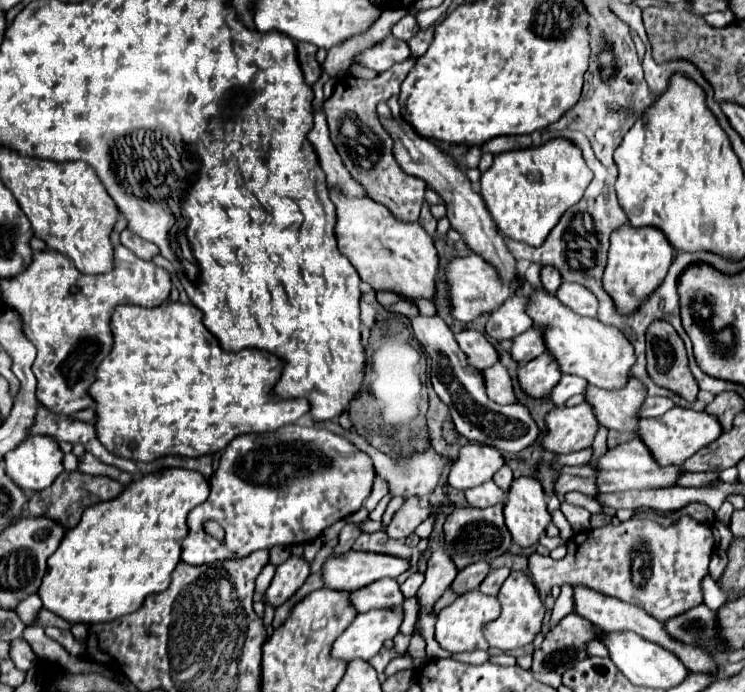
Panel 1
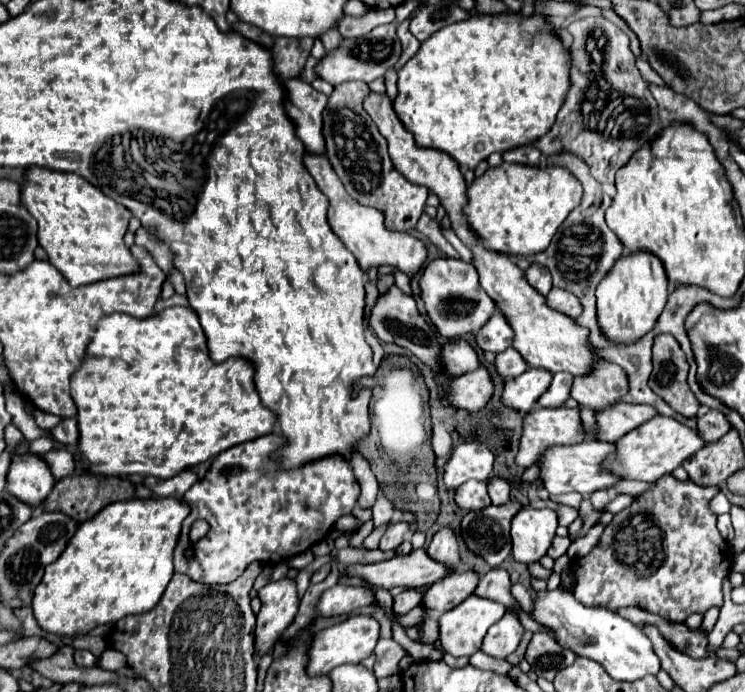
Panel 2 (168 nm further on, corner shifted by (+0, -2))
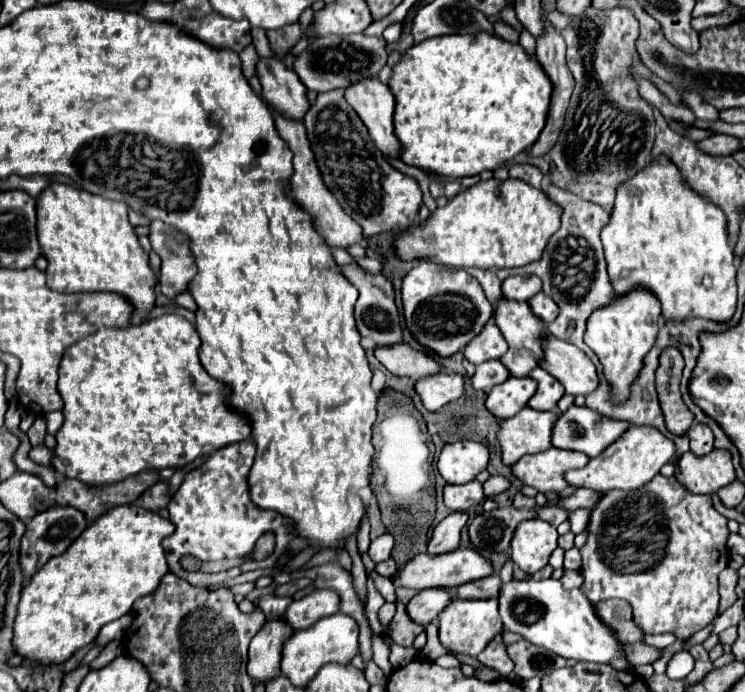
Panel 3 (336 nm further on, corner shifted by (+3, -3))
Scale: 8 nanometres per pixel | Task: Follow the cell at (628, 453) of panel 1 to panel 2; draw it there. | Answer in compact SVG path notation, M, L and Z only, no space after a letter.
M587 440L587 442L575 444L575 446L553 446L539 460L539 464L541 464L541 476L539 478L543 480L545 490L549 494L565 494L565 492L593 494L595 490L611 488L623 480L617 474L611 474L603 466L605 458L609 458L613 452L615 452L615 444L607 444L607 442L599 442L599 440Z

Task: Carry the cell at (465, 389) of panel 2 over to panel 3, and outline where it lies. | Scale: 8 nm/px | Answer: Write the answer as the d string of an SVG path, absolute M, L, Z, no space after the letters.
M456 373L428 375L416 381L414 391L428 411L438 411L440 407L458 399L464 393L464 379Z

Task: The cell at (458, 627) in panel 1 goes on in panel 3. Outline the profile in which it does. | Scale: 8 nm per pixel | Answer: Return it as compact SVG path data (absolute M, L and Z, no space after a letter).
M454 599L442 613L440 613L440 641L454 653L464 653L476 657L500 631L502 621L498 615L498 599L488 601L464 601Z

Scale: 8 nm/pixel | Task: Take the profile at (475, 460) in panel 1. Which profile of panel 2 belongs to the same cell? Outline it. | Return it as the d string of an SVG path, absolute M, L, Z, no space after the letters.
M479 442L459 444L445 464L443 482L447 488L459 488L467 480L489 480L493 460L493 452Z

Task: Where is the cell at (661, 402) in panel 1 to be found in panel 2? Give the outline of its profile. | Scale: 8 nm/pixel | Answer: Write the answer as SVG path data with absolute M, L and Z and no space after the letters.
M619 402L617 406L611 406L597 414L597 438L605 442L617 442L631 428L637 428L653 416L657 416L657 410L653 406Z

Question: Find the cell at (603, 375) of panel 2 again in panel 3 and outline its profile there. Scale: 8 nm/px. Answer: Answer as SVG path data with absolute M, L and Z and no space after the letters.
M546 333L542 337L544 357L538 363L550 375L554 375L570 395L588 395L598 387L598 375L592 361L584 351L576 349L572 343L564 343L554 335Z

